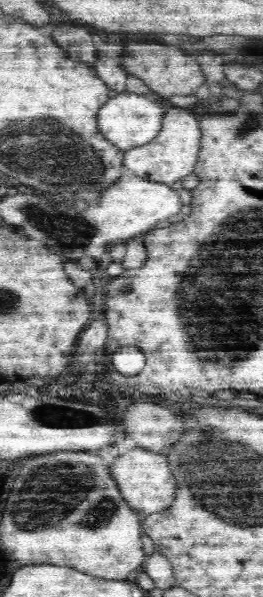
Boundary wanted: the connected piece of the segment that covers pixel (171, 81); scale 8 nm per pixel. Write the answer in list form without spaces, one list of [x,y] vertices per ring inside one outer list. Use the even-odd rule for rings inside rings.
[[[129,43],[125,47],[125,59],[123,59],[121,67],[125,67],[128,75],[142,79],[149,89],[165,100],[177,95],[194,95],[205,83],[205,73],[201,71],[199,63],[193,57],[183,55],[183,51],[179,51],[177,47],[171,47],[171,45]]]

